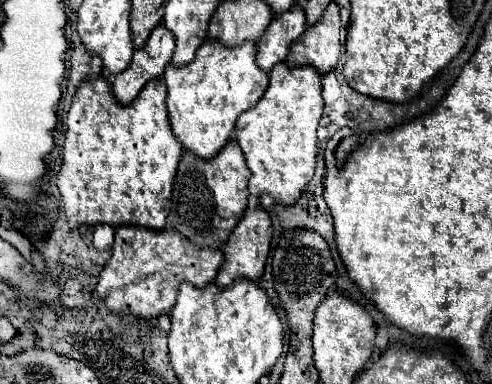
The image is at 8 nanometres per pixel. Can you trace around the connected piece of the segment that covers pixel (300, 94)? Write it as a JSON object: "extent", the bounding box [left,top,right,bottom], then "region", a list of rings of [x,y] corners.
{"extent":[235,62,323,204],"region":[[[285,62],[277,64],[269,74],[269,88],[263,98],[247,112],[237,118],[235,138],[245,154],[247,166],[251,170],[249,178],[249,192],[255,196],[269,194],[279,204],[295,204],[301,196],[305,184],[313,178],[315,158],[317,158],[317,128],[323,116],[323,96],[321,96],[321,74],[311,66],[295,66],[289,68]]]}

